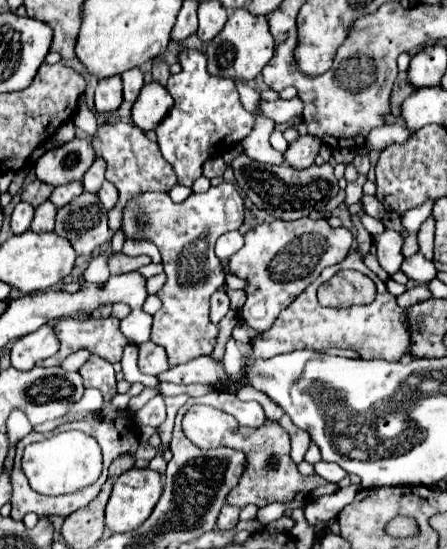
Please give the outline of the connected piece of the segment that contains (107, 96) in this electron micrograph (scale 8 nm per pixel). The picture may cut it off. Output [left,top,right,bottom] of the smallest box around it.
[94,77,122,113]

